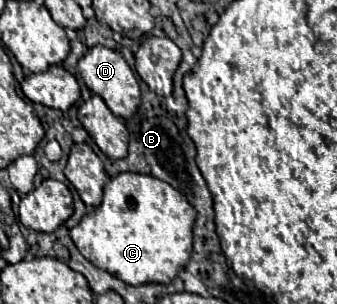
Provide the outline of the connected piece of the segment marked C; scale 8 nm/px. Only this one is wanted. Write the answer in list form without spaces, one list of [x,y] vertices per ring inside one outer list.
[[[122,172],[110,178],[110,182],[104,186],[102,204],[96,208],[94,214],[86,214],[80,224],[70,230],[70,236],[86,260],[90,260],[96,268],[102,268],[108,274],[120,278],[122,282],[128,282],[132,286],[148,282],[170,284],[178,276],[178,272],[188,264],[188,258],[192,254],[194,220],[194,206],[168,182],[138,172]]]

